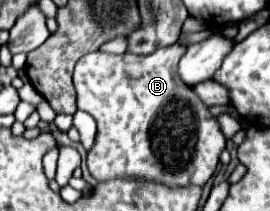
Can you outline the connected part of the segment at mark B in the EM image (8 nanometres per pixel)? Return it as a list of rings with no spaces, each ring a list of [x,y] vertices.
[[[184,46],[160,48],[148,56],[136,54],[104,54],[92,52],[78,60],[74,70],[74,86],[78,92],[78,108],[88,112],[96,124],[98,134],[92,150],[88,152],[88,170],[98,182],[132,178],[164,184],[168,188],[204,186],[216,172],[220,152],[226,148],[226,136],[220,132],[216,118],[208,112],[208,106],[196,98],[190,86],[178,78],[178,60],[186,52]]]

